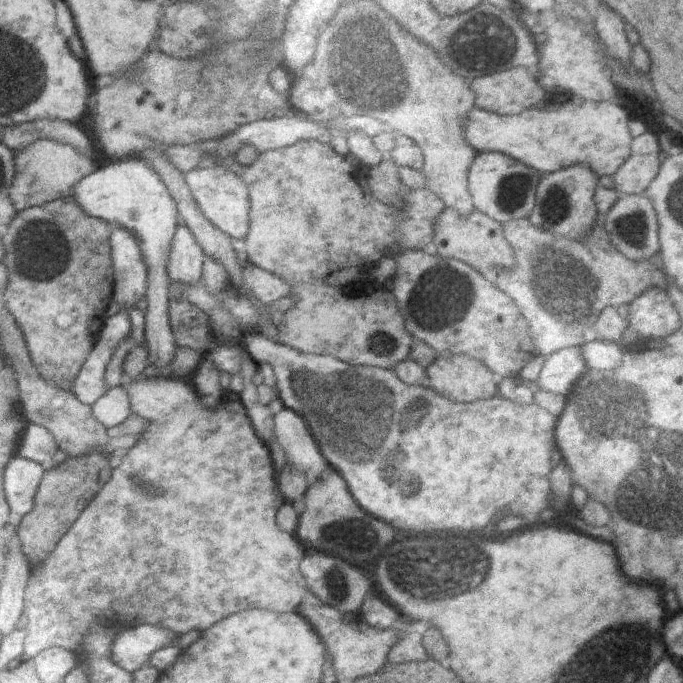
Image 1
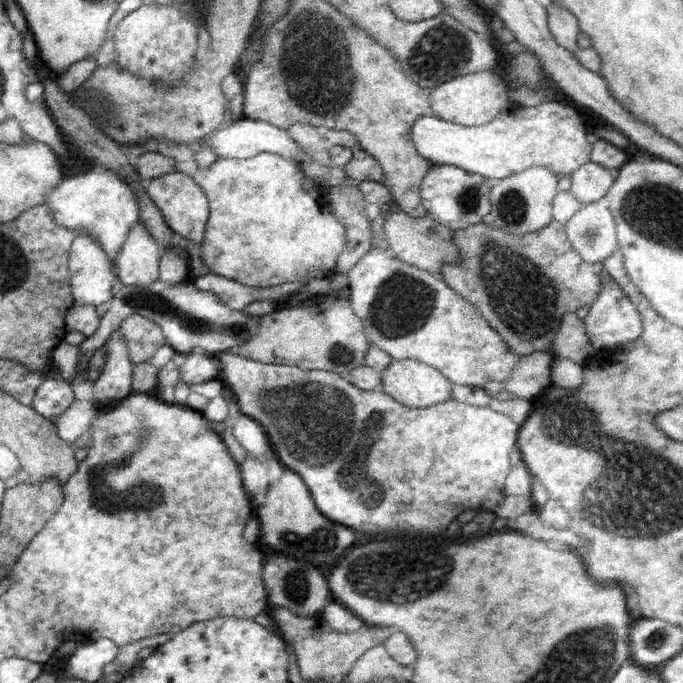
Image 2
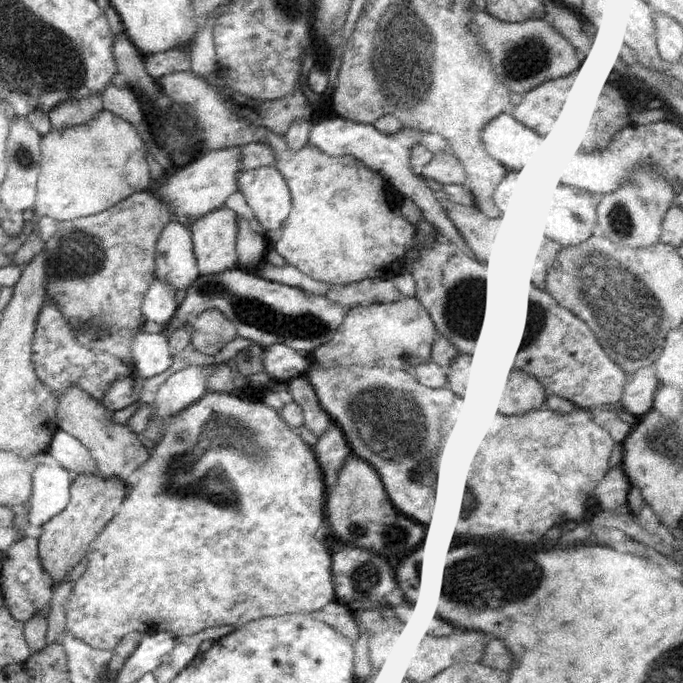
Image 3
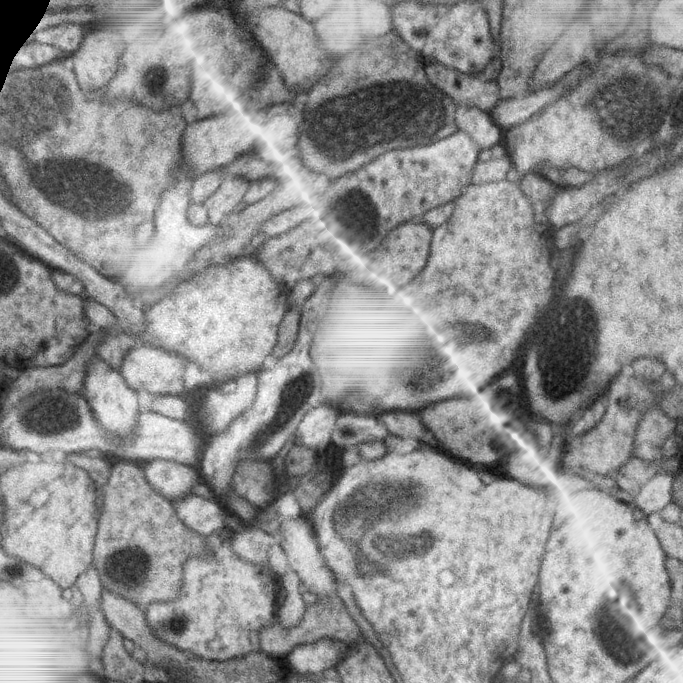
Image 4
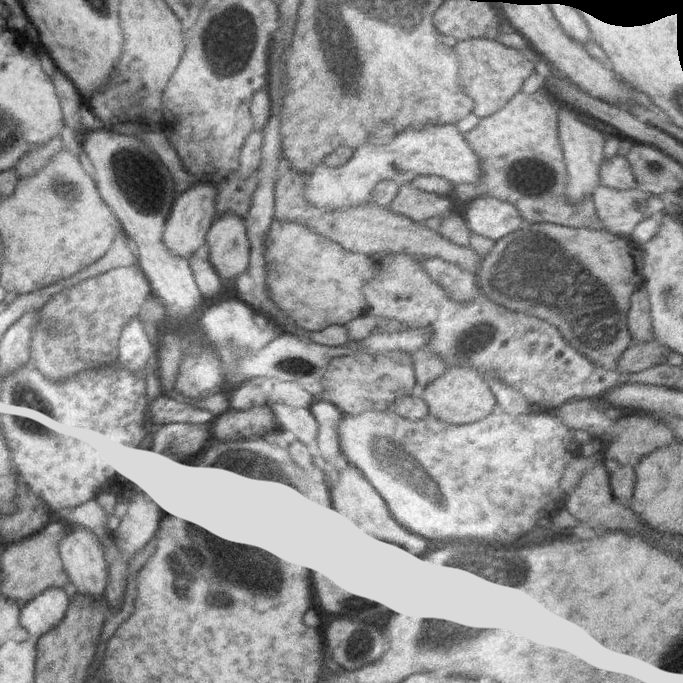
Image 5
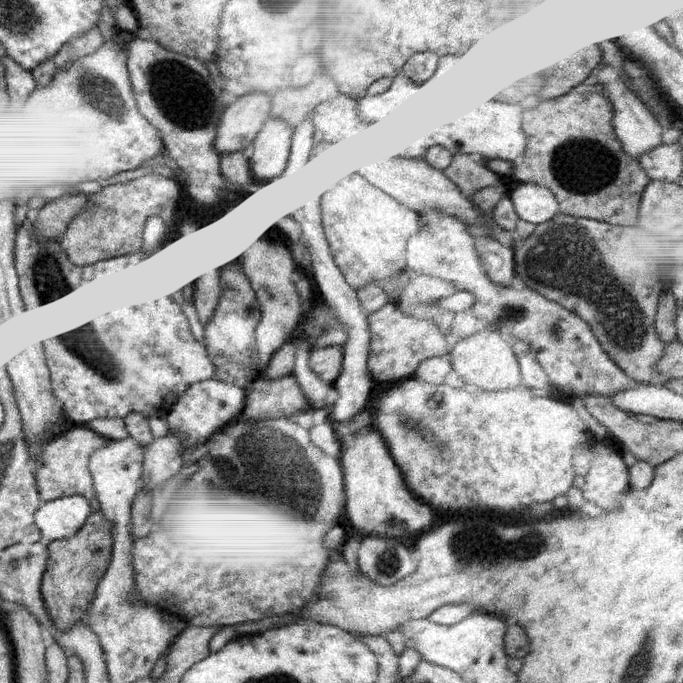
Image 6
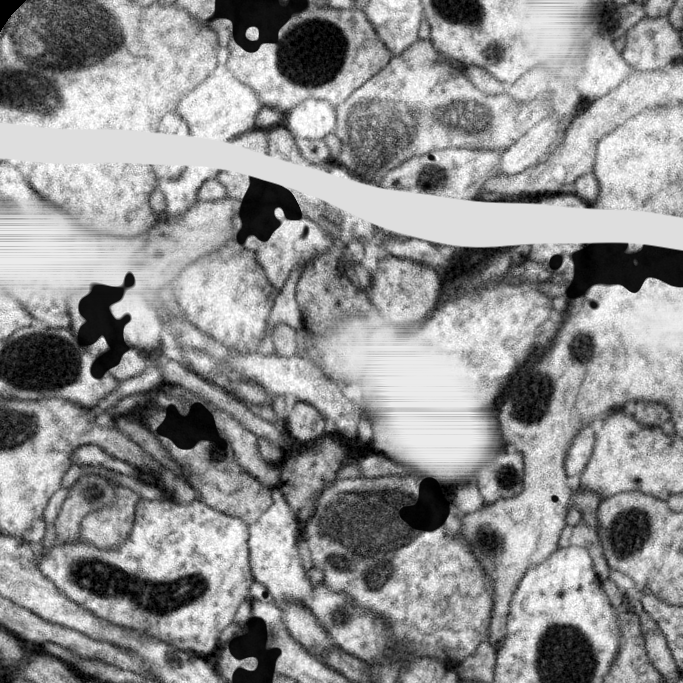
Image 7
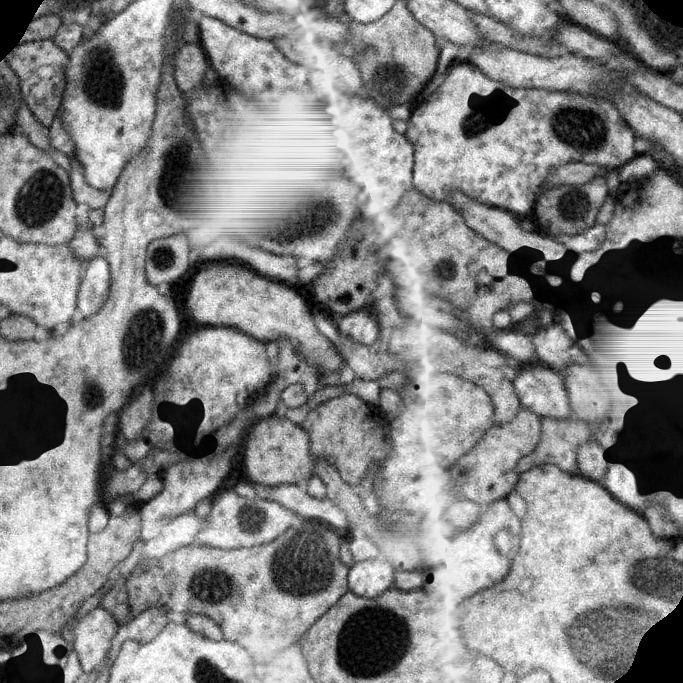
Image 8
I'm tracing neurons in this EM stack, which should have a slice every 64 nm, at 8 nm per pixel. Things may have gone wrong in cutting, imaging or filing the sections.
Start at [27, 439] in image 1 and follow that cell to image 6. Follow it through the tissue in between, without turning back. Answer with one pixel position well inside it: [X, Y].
[134, 638]

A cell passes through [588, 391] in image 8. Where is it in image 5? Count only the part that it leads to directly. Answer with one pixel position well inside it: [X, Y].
[192, 214]

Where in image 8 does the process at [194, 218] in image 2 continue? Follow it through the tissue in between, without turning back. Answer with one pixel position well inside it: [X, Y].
[541, 389]

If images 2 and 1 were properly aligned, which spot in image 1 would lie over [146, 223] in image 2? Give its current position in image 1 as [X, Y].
[189, 212]

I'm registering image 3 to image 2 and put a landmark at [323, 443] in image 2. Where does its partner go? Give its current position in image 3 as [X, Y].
[394, 443]

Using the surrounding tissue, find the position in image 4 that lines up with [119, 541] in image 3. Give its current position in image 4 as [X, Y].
[402, 660]

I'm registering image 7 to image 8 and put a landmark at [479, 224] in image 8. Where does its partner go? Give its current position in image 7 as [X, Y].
[185, 489]

